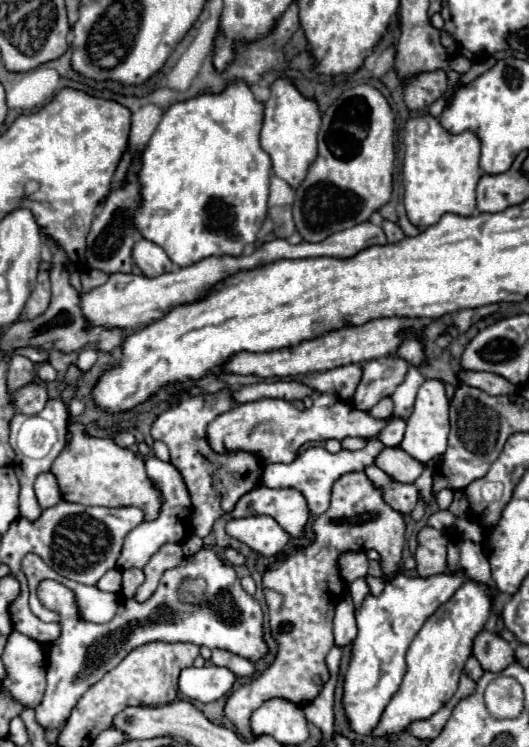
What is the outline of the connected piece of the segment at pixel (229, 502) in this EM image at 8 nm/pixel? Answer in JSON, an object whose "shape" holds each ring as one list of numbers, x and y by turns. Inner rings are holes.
{"shape":[[222,388,216,394,204,394,196,398,184,398,176,406,164,410,150,428,150,436,160,440,170,450,170,462,180,470,184,476,188,490,192,494,192,530,196,536,206,538,212,530,212,522,220,518,224,512,230,512,240,496,250,492,260,484,262,464,256,456,248,456,246,452,232,452,232,454,216,454,206,442,206,426,228,408,234,408,236,402,232,400,232,390]]}

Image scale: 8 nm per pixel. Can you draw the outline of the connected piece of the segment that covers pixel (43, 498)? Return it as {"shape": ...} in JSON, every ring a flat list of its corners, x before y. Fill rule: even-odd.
{"shape":[[46,472,46,474,40,474,34,482,34,490,36,490,36,498,38,498,38,504,42,508,50,508,54,504,58,504,62,500,60,496,60,488,56,484,56,478]]}

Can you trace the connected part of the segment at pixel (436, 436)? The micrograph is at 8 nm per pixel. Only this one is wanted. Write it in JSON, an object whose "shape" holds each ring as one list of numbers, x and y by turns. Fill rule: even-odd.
{"shape":[[424,380,416,396,414,412,408,418,408,426,400,442,400,448,426,466,430,460,446,452,446,438,448,438,448,396,444,384,440,380]]}

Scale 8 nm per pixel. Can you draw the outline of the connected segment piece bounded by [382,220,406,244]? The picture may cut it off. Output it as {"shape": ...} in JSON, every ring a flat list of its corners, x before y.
{"shape":[[384,220,382,228,384,228,386,238,388,238,388,242,390,242,390,244,396,244,396,242,400,242,400,240,404,240,404,238,406,238,406,236,404,236,404,232,400,230,400,226,398,226,398,224,394,224,394,222]]}

